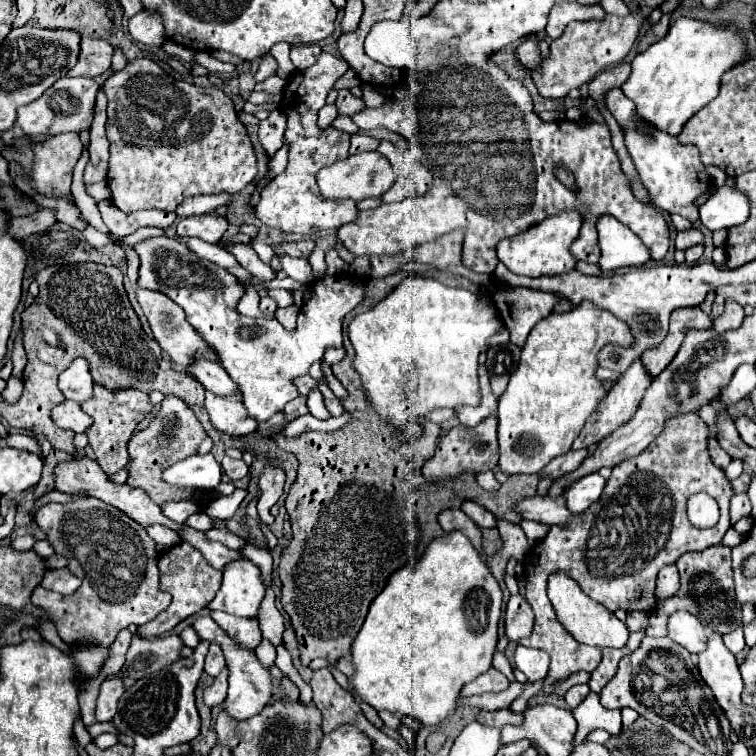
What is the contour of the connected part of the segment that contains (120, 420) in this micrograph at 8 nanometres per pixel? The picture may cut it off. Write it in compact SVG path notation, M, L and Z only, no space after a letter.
M95 384L93 396L81 404L83 412L87 412L93 418L93 426L87 430L89 446L93 448L99 466L107 472L107 476L119 472L129 462L127 454L127 442L135 434L139 422L151 414L153 404L149 402L149 396L141 390L125 388L125 390L107 390L101 384Z

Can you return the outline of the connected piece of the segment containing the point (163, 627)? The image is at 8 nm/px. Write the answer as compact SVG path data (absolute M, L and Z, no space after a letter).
M187 542L163 552L159 558L159 570L161 570L161 590L171 592L173 600L157 618L153 618L145 626L139 626L139 636L143 638L153 638L153 636L171 632L181 620L207 608L209 600L213 600L213 596L217 594L217 588L221 586L221 572L209 566L207 560L201 556L201 552L197 552L197 548L193 548Z

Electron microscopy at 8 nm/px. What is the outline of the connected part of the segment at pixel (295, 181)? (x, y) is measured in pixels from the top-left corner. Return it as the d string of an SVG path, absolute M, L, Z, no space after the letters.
M321 54L317 62L305 70L295 72L289 80L287 86L283 88L283 98L281 110L287 116L287 128L283 136L283 144L289 148L289 164L287 168L277 174L269 186L263 188L259 204L253 208L255 216L267 224L275 226L285 232L297 232L297 234L313 234L323 228L341 228L343 224L349 224L357 218L359 210L353 200L329 200L323 198L315 174L337 162L345 160L349 156L349 134L335 130L333 126L329 128L319 128L317 126L317 112L321 106L325 106L327 92L333 88L335 80L343 76L349 70L349 64L343 58L337 58L333 54Z

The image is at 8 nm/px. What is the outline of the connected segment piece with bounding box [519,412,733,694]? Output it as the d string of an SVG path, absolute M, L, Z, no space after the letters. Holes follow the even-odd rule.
M693 412L677 416L667 422L657 440L649 444L639 456L629 458L613 468L611 480L605 486L605 498L591 506L591 514L581 514L569 520L567 526L551 526L543 542L535 544L525 556L525 598L535 610L535 628L529 638L521 638L521 646L545 650L551 656L551 670L543 680L543 694L553 694L555 686L571 674L585 670L593 672L589 688L601 692L615 676L617 664L625 654L631 654L643 640L643 634L631 634L631 640L621 650L605 650L603 660L599 650L579 642L571 642L571 634L557 622L553 606L547 598L547 576L561 570L573 576L589 598L607 606L609 610L623 608L627 612L651 612L657 604L655 580L657 572L673 564L685 552L705 550L717 546L729 530L729 500L733 488L725 472L717 468L707 452L709 430L707 424ZM697 492L713 496L721 508L721 518L713 528L695 528L687 520L687 498Z

